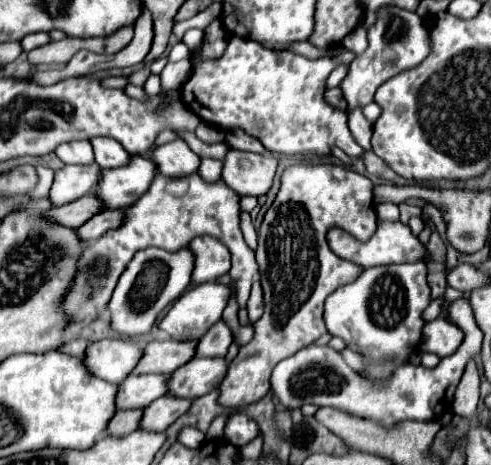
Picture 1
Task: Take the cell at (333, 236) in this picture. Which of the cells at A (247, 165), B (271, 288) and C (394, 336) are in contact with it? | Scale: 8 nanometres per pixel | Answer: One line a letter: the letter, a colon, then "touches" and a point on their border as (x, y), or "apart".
A: apart
B: touches (354, 237)
C: touches (394, 263)

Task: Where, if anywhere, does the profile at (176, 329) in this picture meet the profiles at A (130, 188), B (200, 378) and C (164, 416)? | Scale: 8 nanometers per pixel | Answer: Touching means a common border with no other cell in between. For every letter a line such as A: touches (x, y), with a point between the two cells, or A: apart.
A: apart
B: apart
C: apart

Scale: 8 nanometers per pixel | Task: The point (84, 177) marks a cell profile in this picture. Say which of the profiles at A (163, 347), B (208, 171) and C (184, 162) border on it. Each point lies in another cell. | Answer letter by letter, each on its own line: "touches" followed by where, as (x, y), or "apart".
A: apart
B: apart
C: apart

